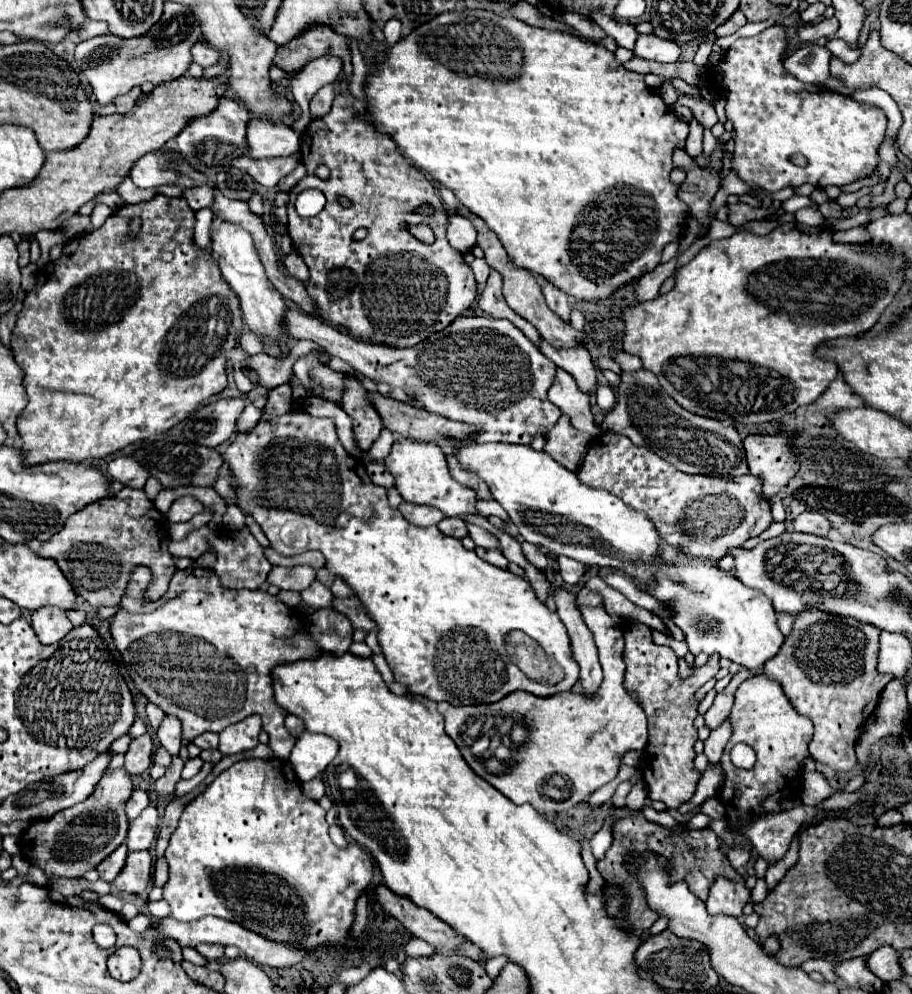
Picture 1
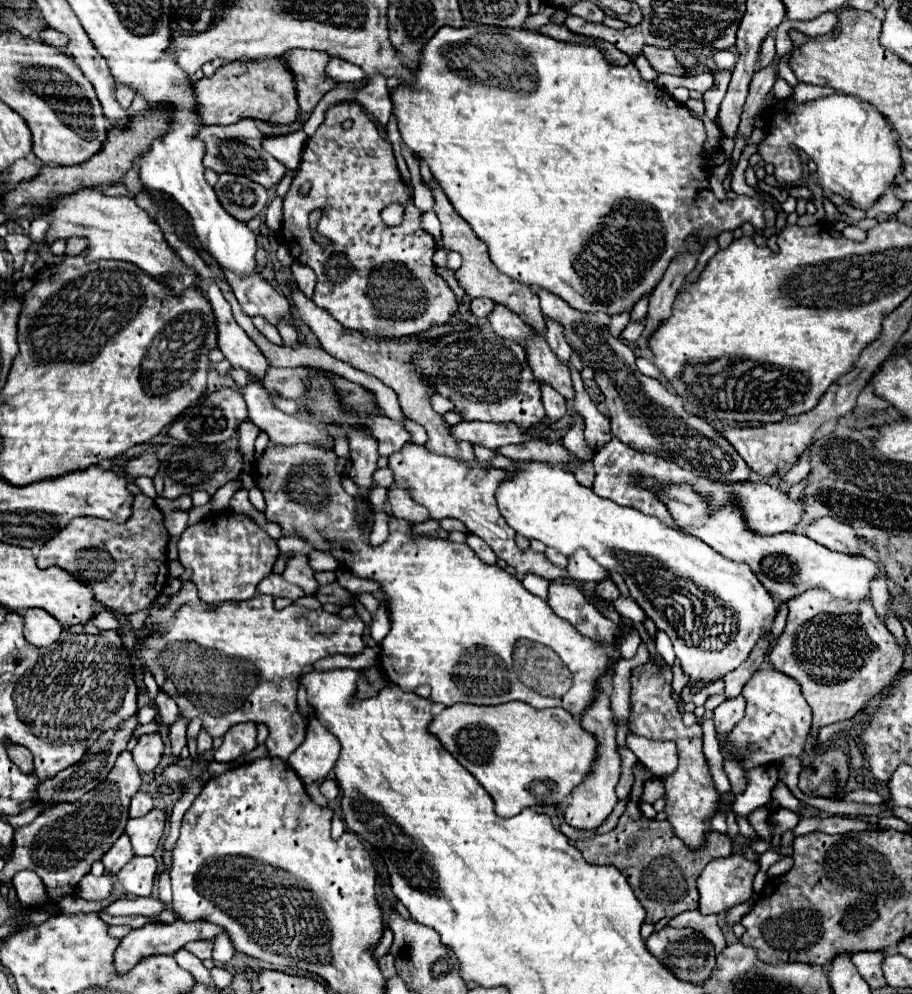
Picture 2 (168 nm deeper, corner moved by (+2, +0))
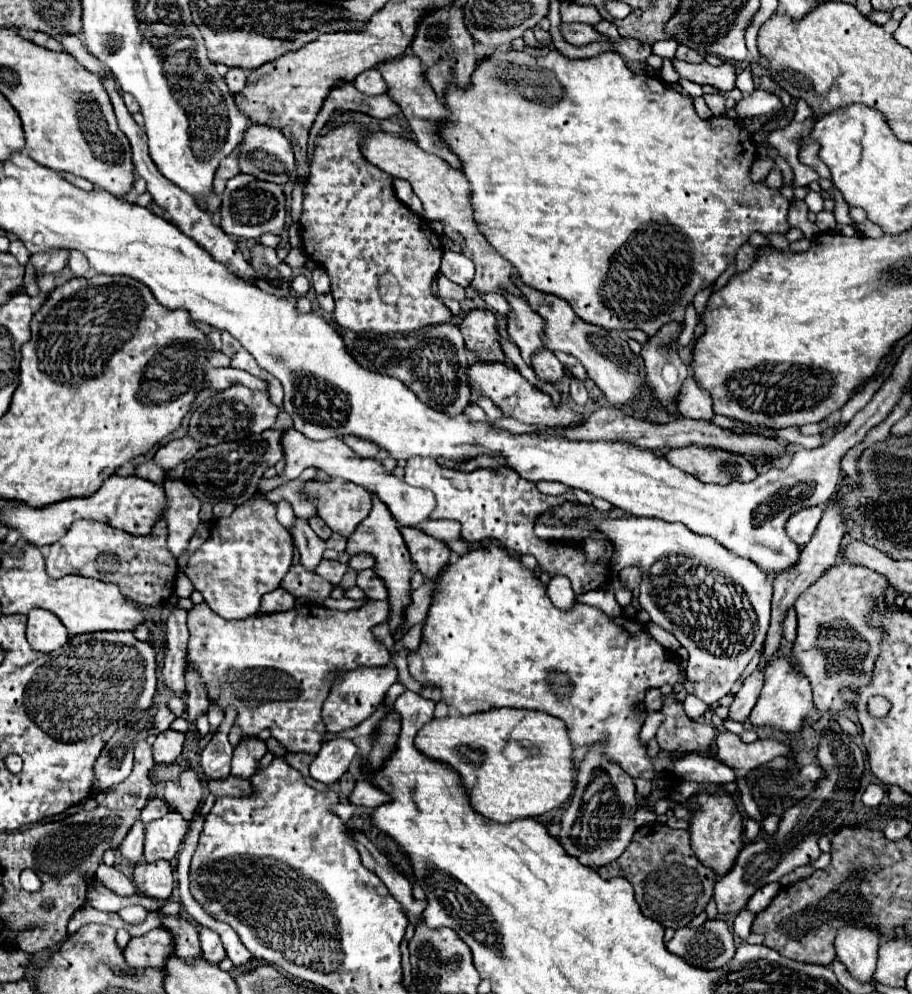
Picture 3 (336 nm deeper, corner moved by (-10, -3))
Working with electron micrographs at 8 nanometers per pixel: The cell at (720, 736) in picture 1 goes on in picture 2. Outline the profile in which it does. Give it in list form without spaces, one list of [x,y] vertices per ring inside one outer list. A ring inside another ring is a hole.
[[[738,695],[738,697],[732,697],[732,699],[726,699],[722,705],[718,705],[714,709],[714,725],[716,725],[716,731],[718,733],[730,733],[734,729],[734,725],[744,717],[744,697]]]

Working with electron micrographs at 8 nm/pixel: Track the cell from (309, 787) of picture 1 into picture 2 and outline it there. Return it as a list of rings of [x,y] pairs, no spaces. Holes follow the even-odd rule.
[[[332,779],[322,781],[322,783],[320,783],[320,791],[322,791],[322,795],[324,795],[328,801],[334,801],[334,799],[340,795],[340,789],[338,789],[336,781],[332,781]]]

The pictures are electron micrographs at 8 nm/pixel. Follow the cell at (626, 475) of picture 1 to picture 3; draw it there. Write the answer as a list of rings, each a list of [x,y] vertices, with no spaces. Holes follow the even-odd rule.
[[[820,506],[800,508],[798,512],[794,512],[794,514],[786,520],[786,534],[788,534],[798,546],[804,546],[804,544],[812,538],[814,530],[816,530],[816,526],[818,526],[818,522],[820,522],[820,518],[822,518],[822,508],[820,508]]]

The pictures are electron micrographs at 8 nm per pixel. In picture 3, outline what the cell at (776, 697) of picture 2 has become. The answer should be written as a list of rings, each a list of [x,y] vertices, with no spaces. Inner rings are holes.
[[[774,658],[774,662],[768,662],[764,668],[764,688],[758,698],[758,704],[754,706],[750,714],[752,728],[774,728],[782,732],[794,732],[802,730],[806,716],[814,710],[812,702],[812,686],[808,678],[804,678],[788,658]]]

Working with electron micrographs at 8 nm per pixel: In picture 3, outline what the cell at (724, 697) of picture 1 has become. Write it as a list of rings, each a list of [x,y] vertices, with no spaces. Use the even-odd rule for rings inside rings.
[[[828,506],[824,510],[824,516],[812,536],[812,540],[802,548],[802,556],[800,556],[800,566],[792,566],[792,570],[788,570],[788,574],[780,574],[780,578],[774,578],[774,598],[772,598],[772,622],[770,622],[770,630],[766,636],[766,644],[760,656],[760,670],[766,668],[768,660],[772,656],[776,656],[776,652],[780,650],[780,642],[782,642],[782,632],[784,632],[784,616],[786,612],[794,606],[796,598],[812,584],[816,582],[828,568],[832,568],[838,562],[838,552],[840,552],[840,540],[844,536],[846,528],[844,528],[844,516],[840,514],[840,510],[836,510],[836,506]]]

